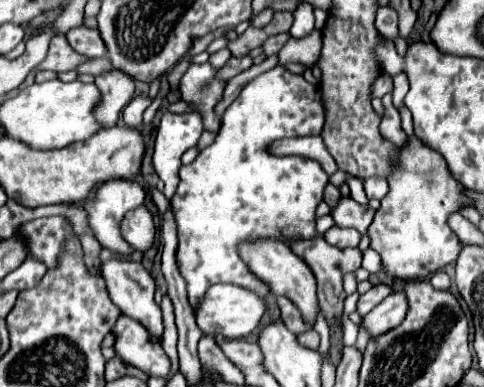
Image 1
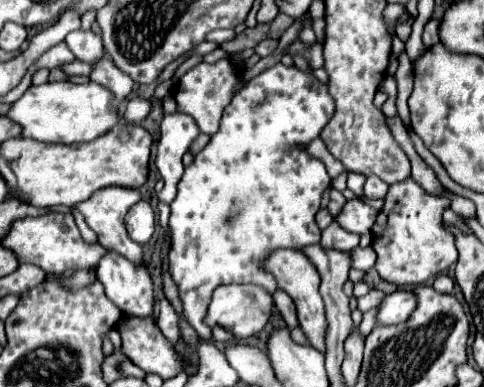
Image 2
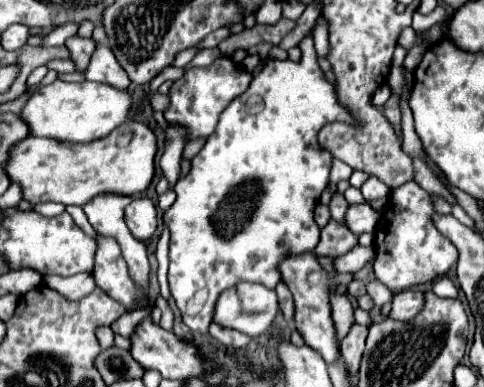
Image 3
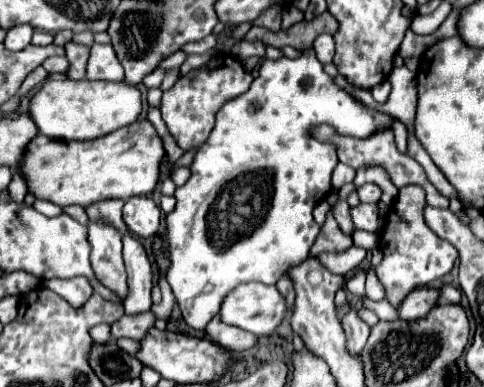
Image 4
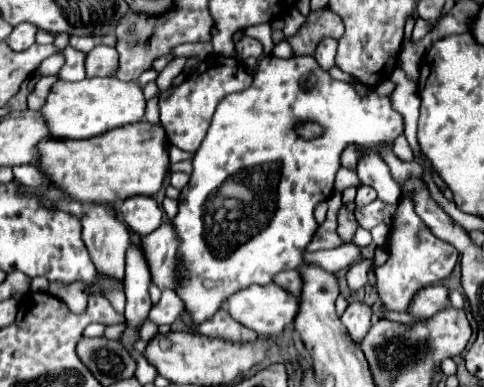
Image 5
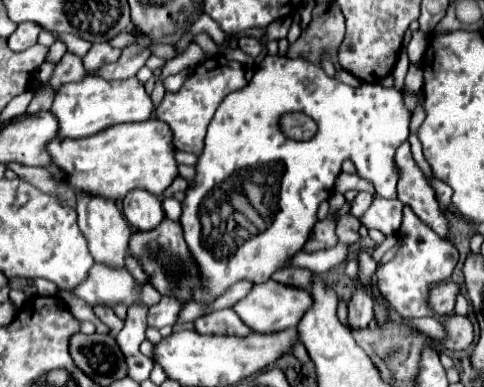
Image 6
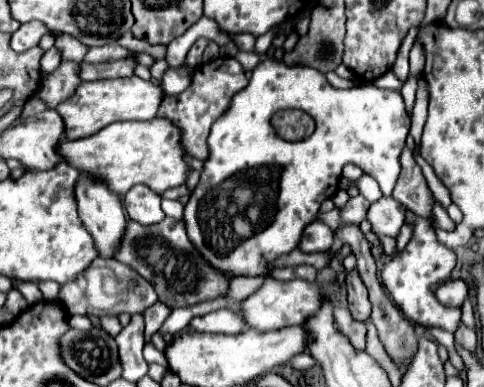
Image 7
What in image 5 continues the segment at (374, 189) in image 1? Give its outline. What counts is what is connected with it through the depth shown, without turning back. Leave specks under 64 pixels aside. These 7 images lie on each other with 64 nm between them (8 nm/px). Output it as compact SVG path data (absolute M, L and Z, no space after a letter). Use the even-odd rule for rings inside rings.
M362 186L356 194L356 208L362 208L362 206L374 202L374 200L376 200L376 190L370 188L370 186Z

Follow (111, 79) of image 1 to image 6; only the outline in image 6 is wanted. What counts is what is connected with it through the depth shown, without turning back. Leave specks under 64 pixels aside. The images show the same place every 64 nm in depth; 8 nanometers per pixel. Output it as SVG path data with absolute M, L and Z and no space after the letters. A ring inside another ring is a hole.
M94 44L82 60L84 60L86 70L94 72L96 68L100 68L104 64L110 64L110 62L116 62L118 58L120 58L118 48L112 48L110 44Z

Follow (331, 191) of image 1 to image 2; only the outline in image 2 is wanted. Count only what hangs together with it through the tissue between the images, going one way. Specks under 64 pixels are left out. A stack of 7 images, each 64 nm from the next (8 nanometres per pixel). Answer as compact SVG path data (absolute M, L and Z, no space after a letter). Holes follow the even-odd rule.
M332 188L328 210L330 210L330 214L332 214L334 218L340 214L340 208L344 208L344 204L346 204L346 198L342 196L342 192L338 192L338 190L334 190L334 188Z

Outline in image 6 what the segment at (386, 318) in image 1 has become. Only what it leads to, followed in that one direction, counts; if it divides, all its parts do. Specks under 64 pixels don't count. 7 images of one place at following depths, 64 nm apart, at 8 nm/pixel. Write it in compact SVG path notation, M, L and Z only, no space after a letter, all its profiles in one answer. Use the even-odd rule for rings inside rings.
M454 282L438 284L430 290L430 306L434 308L434 312L440 312L440 314L452 312L458 292L460 292L460 286Z

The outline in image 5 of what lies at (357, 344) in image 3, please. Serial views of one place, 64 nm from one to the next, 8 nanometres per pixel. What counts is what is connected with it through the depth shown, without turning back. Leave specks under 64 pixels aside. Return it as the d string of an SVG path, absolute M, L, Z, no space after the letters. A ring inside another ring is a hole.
M364 302L348 304L346 314L342 316L342 322L348 328L348 332L356 344L360 344L360 340L370 330L370 318L372 318L372 306L368 306Z

